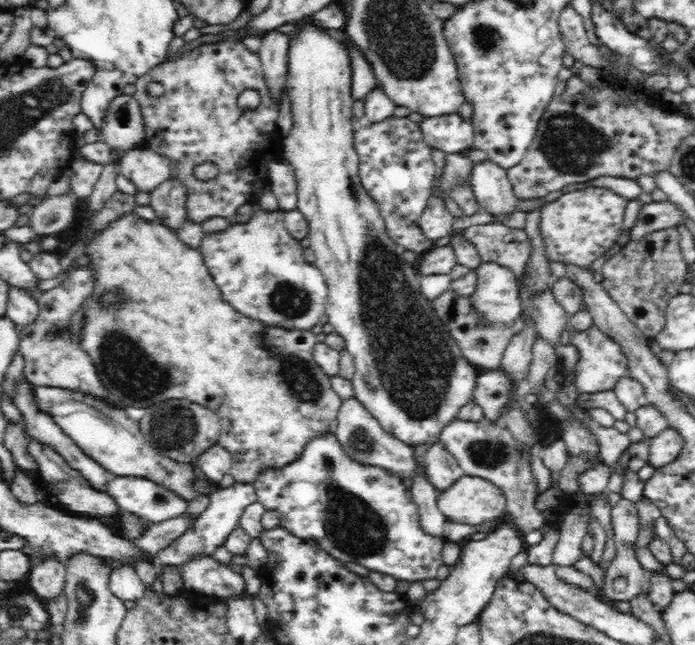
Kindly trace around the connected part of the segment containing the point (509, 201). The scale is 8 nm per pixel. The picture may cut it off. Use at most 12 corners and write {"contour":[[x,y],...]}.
{"contour":[[474,166],[470,189],[492,221],[508,221],[520,198],[503,166]]}

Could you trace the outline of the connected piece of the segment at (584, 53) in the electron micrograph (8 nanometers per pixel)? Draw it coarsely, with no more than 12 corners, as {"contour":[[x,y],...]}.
{"contour":[[570,3],[560,10],[559,31],[575,60],[602,70],[582,16]]}

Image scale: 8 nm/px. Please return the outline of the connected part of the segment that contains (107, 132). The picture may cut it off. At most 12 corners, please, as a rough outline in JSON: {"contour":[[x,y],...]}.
{"contour":[[112,101],[101,138],[128,150],[143,144],[138,101]]}

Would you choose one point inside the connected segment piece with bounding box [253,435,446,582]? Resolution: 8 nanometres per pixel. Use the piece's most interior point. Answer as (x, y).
(358, 513)

